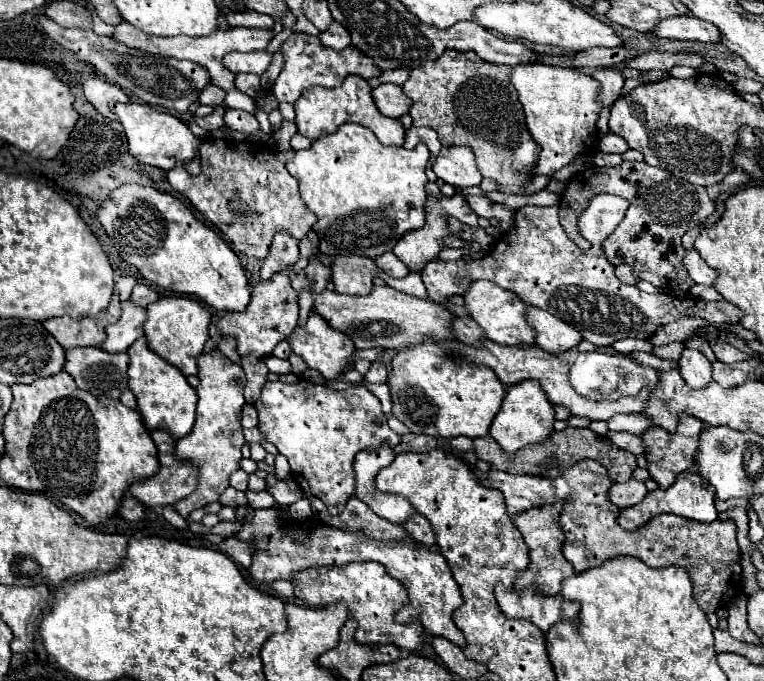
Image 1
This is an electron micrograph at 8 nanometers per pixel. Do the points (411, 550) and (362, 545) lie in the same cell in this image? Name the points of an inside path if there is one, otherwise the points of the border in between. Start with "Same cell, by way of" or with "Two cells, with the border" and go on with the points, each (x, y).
Same cell, by way of (385, 559)

